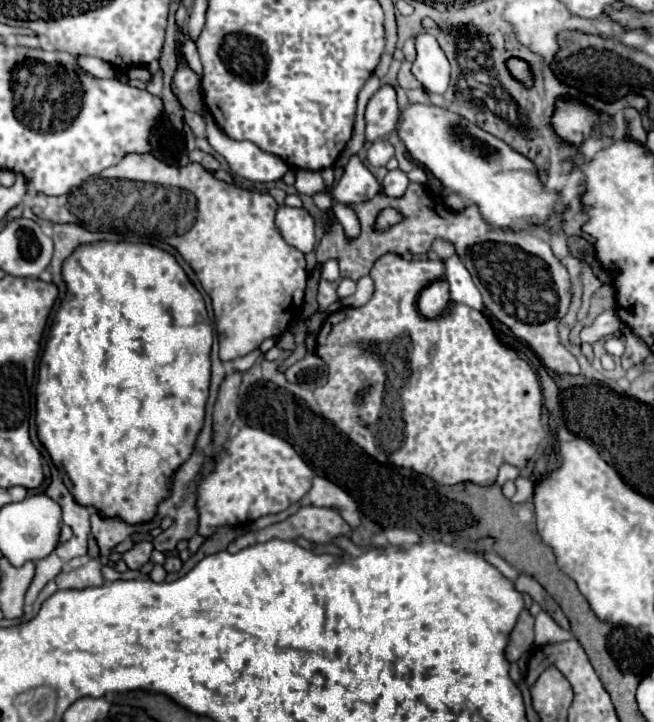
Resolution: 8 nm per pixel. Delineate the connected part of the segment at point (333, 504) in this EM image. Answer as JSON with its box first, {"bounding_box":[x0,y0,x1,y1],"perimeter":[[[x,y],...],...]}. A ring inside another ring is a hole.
{"bounding_box":[284,477,360,529],"perimeter":[[[314,477],[314,483],[312,483],[312,489],[298,501],[294,503],[284,515],[292,515],[294,511],[298,511],[300,507],[304,505],[312,505],[312,507],[330,507],[334,511],[338,511],[342,515],[342,519],[352,527],[356,529],[360,525],[360,513],[358,513],[358,507],[356,507],[356,501],[346,493],[342,491],[340,487],[336,487],[334,483],[330,483],[328,479],[324,477]]]}

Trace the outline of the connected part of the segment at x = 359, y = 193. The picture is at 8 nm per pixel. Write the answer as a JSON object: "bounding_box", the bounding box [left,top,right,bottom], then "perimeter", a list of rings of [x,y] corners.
{"bounding_box":[332,155,380,205],"perimeter":[[[352,155],[342,179],[332,189],[332,201],[342,205],[356,205],[370,201],[374,195],[380,193],[380,183],[374,179],[374,175],[364,167],[358,155]]]}

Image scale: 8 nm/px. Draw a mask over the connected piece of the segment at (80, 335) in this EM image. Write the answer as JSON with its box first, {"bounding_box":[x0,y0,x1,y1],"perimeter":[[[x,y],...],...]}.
{"bounding_box":[36,241,212,525],"perimeter":[[[96,241],[78,245],[74,253],[66,257],[62,263],[62,279],[66,283],[66,295],[52,321],[38,371],[40,373],[36,387],[38,439],[54,459],[54,465],[66,475],[70,473],[68,489],[72,491],[72,495],[76,495],[78,503],[92,505],[98,511],[104,511],[104,515],[120,515],[120,519],[128,519],[128,523],[132,525],[146,523],[152,519],[152,515],[156,515],[156,507],[164,499],[164,495],[168,495],[172,475],[176,473],[176,467],[180,467],[180,463],[184,463],[192,453],[196,437],[204,423],[204,405],[210,387],[210,347],[212,347],[212,325],[206,313],[204,299],[190,283],[174,255],[148,243]]]}

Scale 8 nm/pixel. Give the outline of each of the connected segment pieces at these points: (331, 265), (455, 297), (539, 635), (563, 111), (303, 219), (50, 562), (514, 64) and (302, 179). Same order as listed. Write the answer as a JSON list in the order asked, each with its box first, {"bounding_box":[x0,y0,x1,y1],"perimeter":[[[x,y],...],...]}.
[{"bounding_box":[322,259,340,281],"perimeter":[[[330,259],[322,265],[322,277],[328,279],[328,281],[336,281],[340,279],[340,271],[338,271],[338,261],[336,259]]]},{"bounding_box":[446,255,484,309],"perimeter":[[[452,255],[446,261],[446,281],[450,285],[450,299],[454,303],[464,303],[468,307],[474,309],[484,309],[482,305],[482,297],[478,287],[472,283],[472,277],[468,273],[468,269],[460,263],[458,255]]]},{"bounding_box":[534,611,572,645],"perimeter":[[[540,611],[536,615],[534,633],[536,633],[536,645],[548,645],[548,643],[560,643],[572,639],[572,633],[564,631],[546,611]]]},{"bounding_box":[552,101,600,147],"perimeter":[[[560,101],[556,103],[556,111],[552,117],[554,131],[568,139],[576,147],[576,143],[584,143],[584,135],[596,127],[600,121],[600,115],[594,113],[590,107],[582,105],[580,101]]]},{"bounding_box":[276,207,316,253],"perimeter":[[[280,207],[276,213],[276,227],[282,239],[302,253],[310,253],[316,247],[314,219],[306,209]]]},{"bounding_box":[26,553,60,605],"perimeter":[[[52,553],[48,559],[42,559],[36,563],[36,575],[34,575],[34,581],[26,593],[26,603],[32,605],[38,597],[38,593],[42,591],[42,587],[54,579],[56,575],[60,573],[60,567],[56,567],[56,553]]]},{"bounding_box":[508,59,532,83],"perimeter":[[[510,59],[508,61],[508,69],[512,71],[512,75],[516,79],[520,79],[522,83],[532,83],[532,73],[528,71],[528,63],[524,63],[522,59]]]},{"bounding_box":[296,171,324,195],"perimeter":[[[296,171],[296,189],[306,195],[314,195],[324,189],[324,179],[318,171]]]}]

